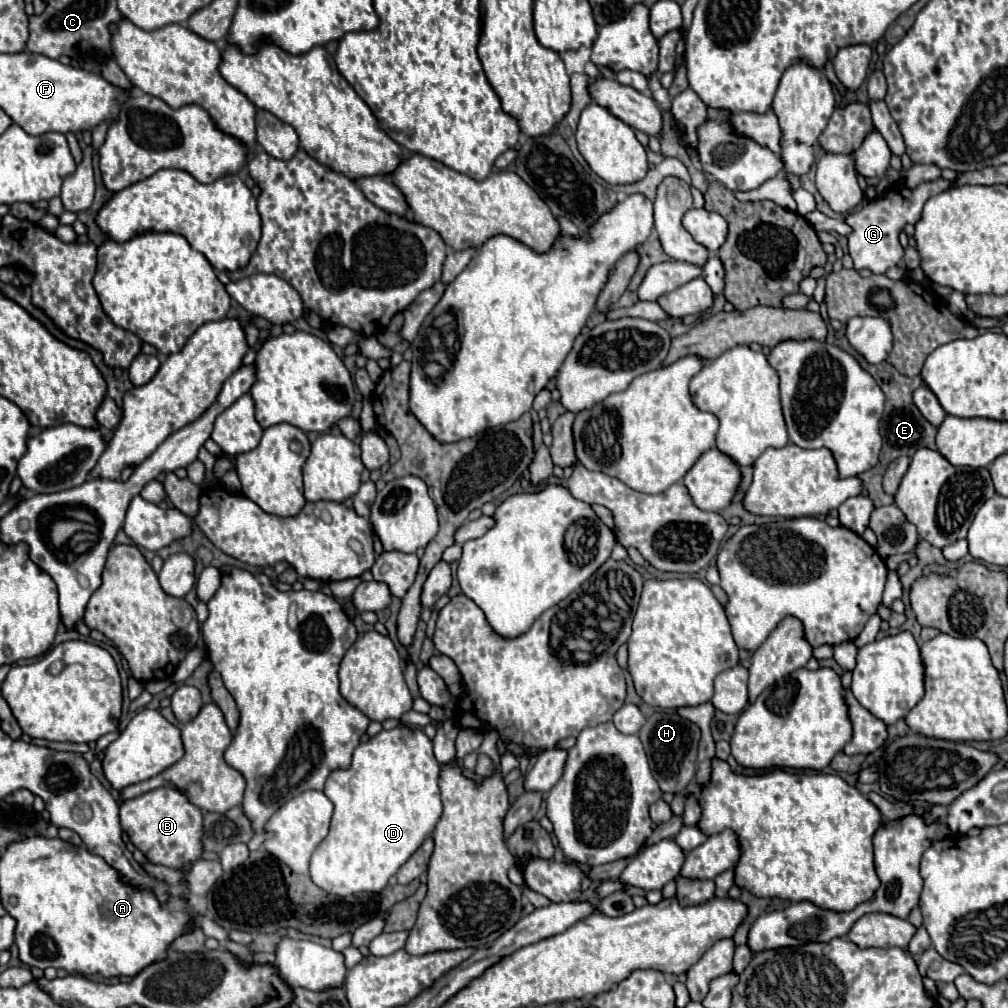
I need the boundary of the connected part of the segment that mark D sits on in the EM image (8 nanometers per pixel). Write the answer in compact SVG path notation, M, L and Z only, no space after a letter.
M399 726L393 730L381 730L369 742L359 744L353 752L351 768L335 770L325 784L323 792L333 802L335 812L329 836L317 846L317 850L311 856L311 880L321 890L337 896L381 892L387 886L389 878L433 832L441 816L443 808L437 788L439 770L441 766L433 756L433 742L423 734L423 730Z

